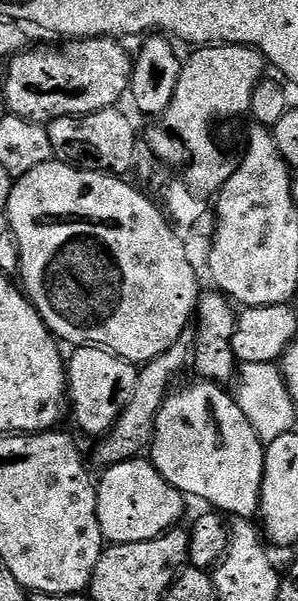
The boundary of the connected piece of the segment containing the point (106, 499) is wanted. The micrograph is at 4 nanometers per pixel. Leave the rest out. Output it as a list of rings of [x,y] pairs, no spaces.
[[[136,459],[108,465],[102,472],[103,478],[98,478],[95,494],[104,542],[113,545],[141,543],[162,537],[180,524],[184,494],[174,489],[150,460]]]

